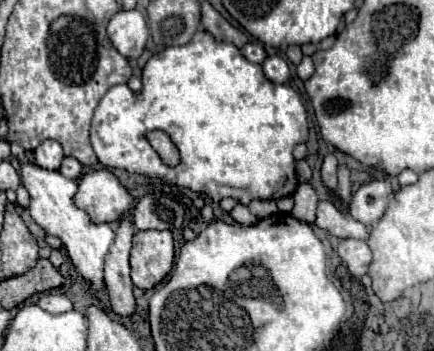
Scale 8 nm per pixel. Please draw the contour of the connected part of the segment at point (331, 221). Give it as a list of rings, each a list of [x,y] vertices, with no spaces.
[[[332,202],[318,204],[314,225],[338,238],[364,238],[366,240],[370,234],[368,226],[356,222],[354,218],[346,218],[344,214],[336,210]]]

